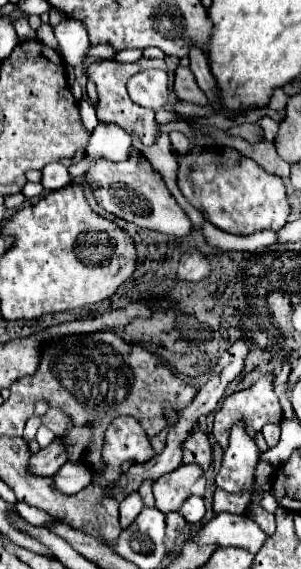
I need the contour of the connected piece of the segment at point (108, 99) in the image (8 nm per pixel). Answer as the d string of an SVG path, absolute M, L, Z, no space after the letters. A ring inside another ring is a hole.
M139 58L133 64L119 64L113 60L97 60L89 66L87 70L87 78L95 84L97 88L97 96L99 96L99 104L97 104L97 118L103 122L115 122L119 124L123 130L127 130L129 134L137 134L141 138L141 142L145 146L151 146L155 136L157 136L157 122L155 122L155 114L153 110L145 110L139 108L137 104L133 104L133 100L127 94L127 80L147 68L163 68L165 70L165 62L163 60L147 60L147 58Z

